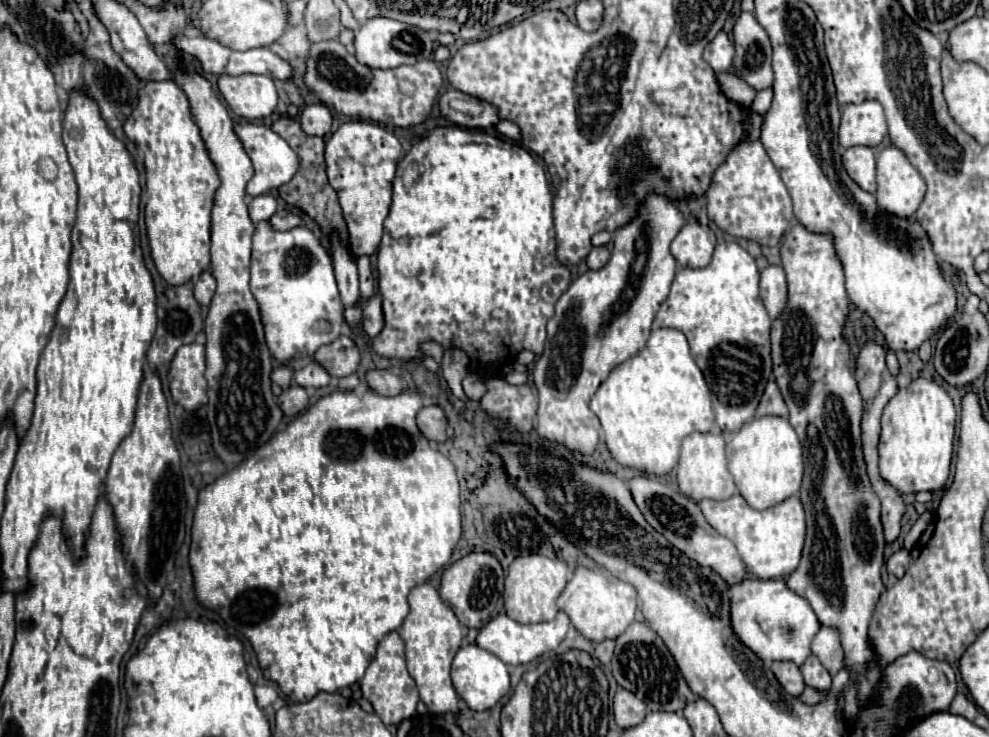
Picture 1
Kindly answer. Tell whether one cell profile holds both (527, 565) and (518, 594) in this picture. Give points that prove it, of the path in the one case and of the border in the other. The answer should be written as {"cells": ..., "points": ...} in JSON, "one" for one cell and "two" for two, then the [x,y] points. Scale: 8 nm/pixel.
{"cells":"one","points":[[523,583]]}

